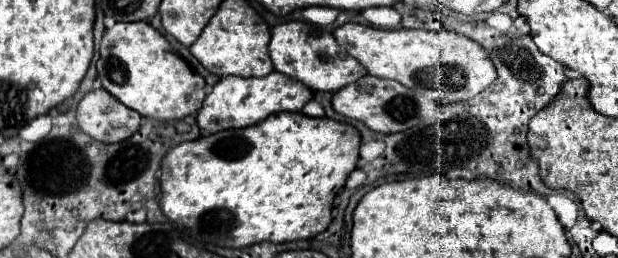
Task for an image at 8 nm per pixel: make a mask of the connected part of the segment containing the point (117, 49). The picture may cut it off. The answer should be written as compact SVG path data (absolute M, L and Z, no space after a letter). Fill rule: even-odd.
M118 22L110 30L106 30L102 44L100 44L100 60L96 64L98 76L102 80L102 86L112 94L122 100L128 108L140 112L146 118L154 120L174 120L174 118L184 118L188 114L198 112L206 98L206 82L200 74L192 72L190 66L170 48L170 42L154 30L148 22Z

